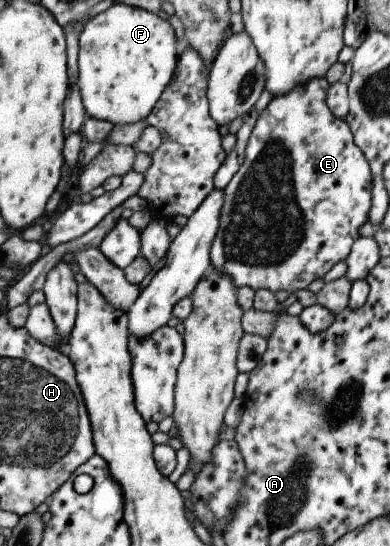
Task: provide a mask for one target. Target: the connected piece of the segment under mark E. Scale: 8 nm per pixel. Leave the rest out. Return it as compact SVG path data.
M314 77L307 80L307 83L298 84L291 91L275 96L259 114L248 144L245 150L244 162L239 166L232 180L225 186L225 203L220 217L220 226L216 238L210 251L211 266L217 271L226 273L238 287L250 287L255 291L258 289L268 289L273 293L278 290L284 292L298 292L306 289L314 280L324 278L325 274L332 270L332 267L341 260L345 260L358 234L358 228L369 220L369 210L371 207L372 173L364 156L364 153L354 142L352 131L345 119L339 119L332 114L326 104L327 90L330 84L324 77Z

